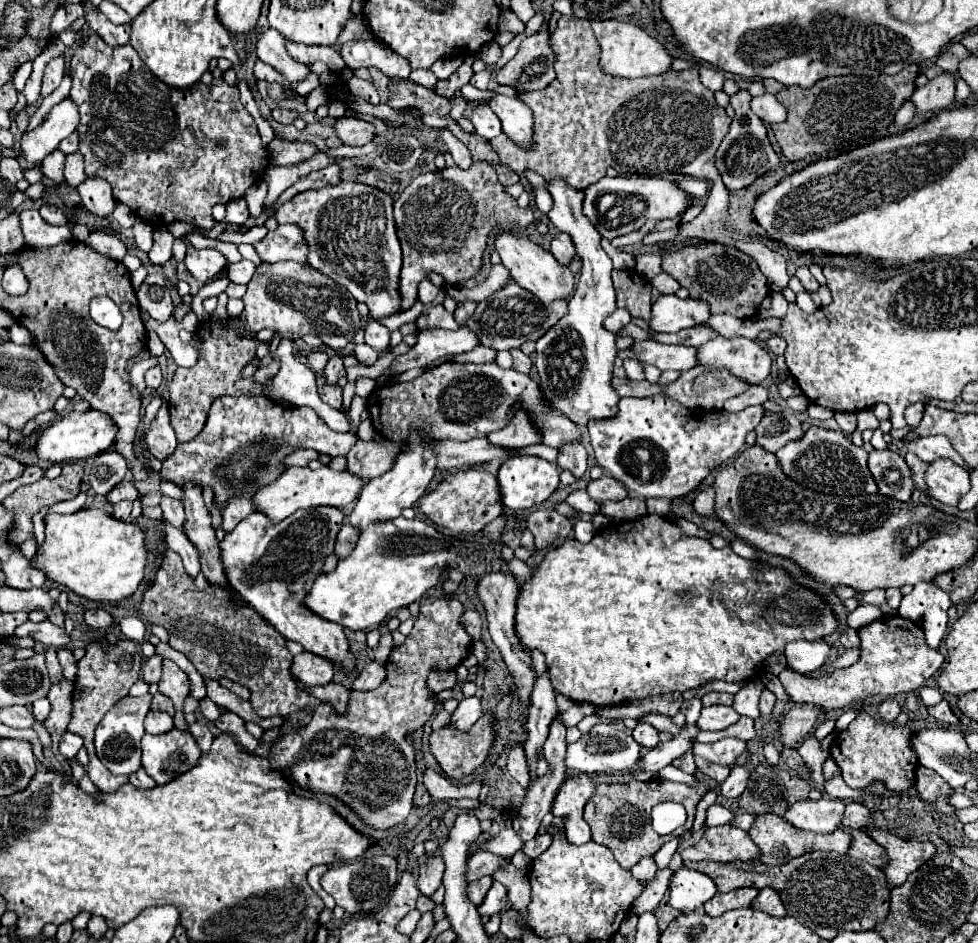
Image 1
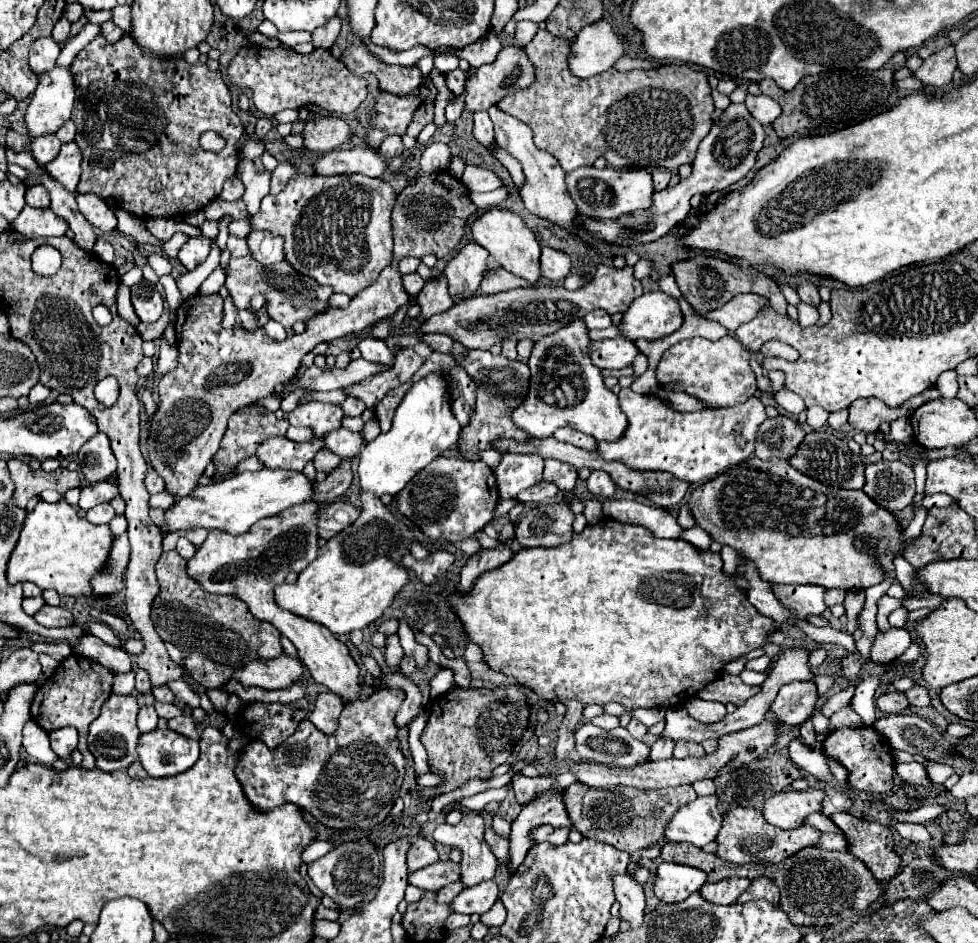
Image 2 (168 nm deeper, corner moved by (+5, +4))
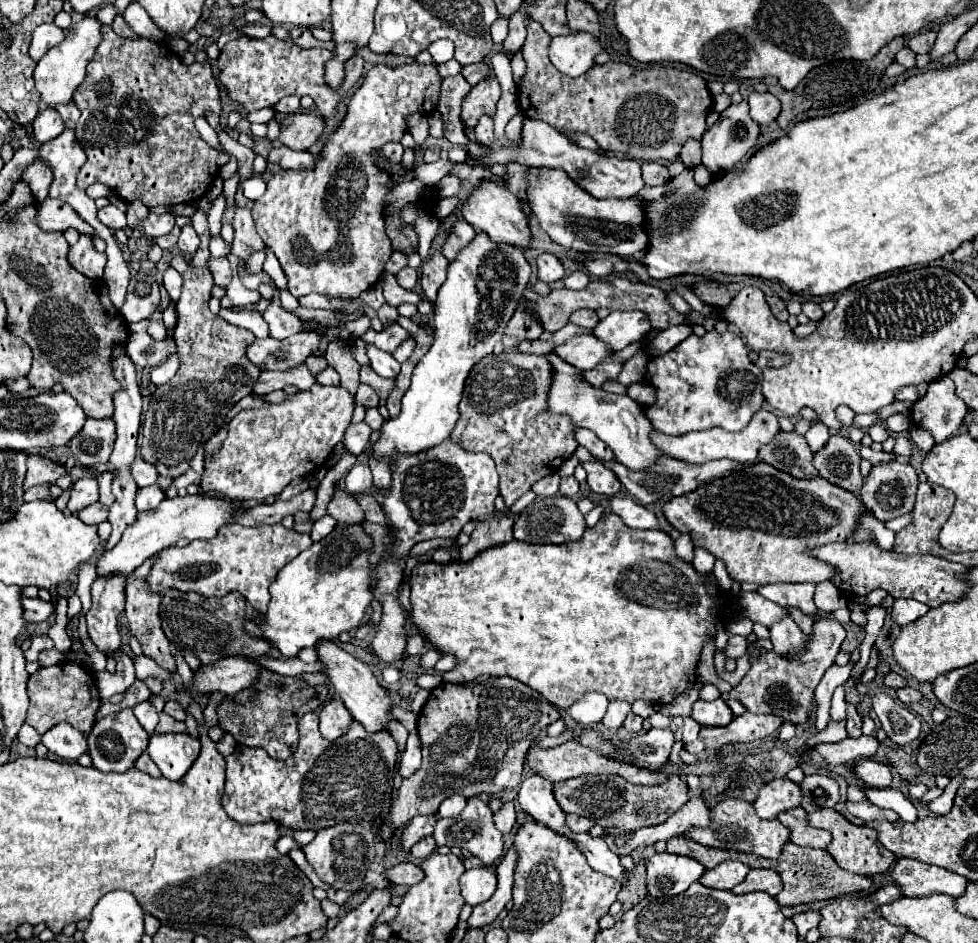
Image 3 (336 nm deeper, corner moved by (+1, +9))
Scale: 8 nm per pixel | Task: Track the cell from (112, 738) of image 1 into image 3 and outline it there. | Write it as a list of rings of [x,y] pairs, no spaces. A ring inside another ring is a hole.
[[[125,709],[117,715],[109,715],[105,719],[101,719],[99,723],[95,723],[95,727],[91,729],[89,735],[89,755],[91,755],[91,763],[95,769],[99,771],[127,771],[135,765],[135,761],[139,759],[139,755],[147,749],[149,743],[149,733],[145,733],[145,729],[137,723],[135,715],[131,709]]]

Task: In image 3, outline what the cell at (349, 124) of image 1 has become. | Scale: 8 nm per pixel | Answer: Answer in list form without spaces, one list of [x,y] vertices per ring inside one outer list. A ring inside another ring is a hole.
[[[291,113],[279,123],[279,143],[293,151],[307,151],[323,131],[323,119],[311,113]]]

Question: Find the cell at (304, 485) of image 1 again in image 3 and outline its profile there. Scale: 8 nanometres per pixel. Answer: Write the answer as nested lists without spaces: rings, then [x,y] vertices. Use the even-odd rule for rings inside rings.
[[[203,493],[187,495],[187,497],[165,497],[155,509],[137,513],[137,519],[131,527],[125,529],[121,541],[109,549],[103,551],[97,559],[97,577],[111,577],[111,575],[129,575],[129,571],[135,571],[145,559],[153,557],[155,553],[163,551],[165,547],[175,545],[179,539],[213,539],[217,535],[221,525],[229,525],[229,519],[225,521],[225,515],[229,511],[235,511],[237,507],[229,501],[219,501],[211,497],[203,497]]]

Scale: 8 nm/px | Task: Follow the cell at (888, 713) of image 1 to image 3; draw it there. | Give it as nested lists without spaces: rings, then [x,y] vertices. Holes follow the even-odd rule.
[[[903,687],[903,689],[897,689],[897,697],[899,697],[905,705],[909,705],[909,703],[921,701],[923,695],[921,695],[917,689],[913,689],[913,687]]]

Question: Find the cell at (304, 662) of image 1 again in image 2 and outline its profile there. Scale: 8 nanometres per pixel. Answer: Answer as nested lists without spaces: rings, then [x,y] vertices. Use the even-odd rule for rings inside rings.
[[[281,654],[273,660],[255,660],[249,668],[241,668],[237,676],[243,686],[261,686],[267,690],[289,688],[291,684],[301,682],[303,678],[303,664],[297,656]]]

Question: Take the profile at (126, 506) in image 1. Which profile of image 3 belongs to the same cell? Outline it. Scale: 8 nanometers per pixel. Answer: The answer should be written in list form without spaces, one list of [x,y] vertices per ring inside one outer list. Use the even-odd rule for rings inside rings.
[[[93,503],[93,505],[89,505],[77,513],[77,517],[88,525],[99,525],[99,523],[107,520],[107,515],[108,507],[103,507],[101,503]]]

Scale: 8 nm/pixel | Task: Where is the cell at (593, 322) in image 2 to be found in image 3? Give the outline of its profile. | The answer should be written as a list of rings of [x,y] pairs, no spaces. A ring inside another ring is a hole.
[[[579,309],[579,311],[573,311],[571,317],[569,317],[569,323],[577,325],[577,327],[585,327],[585,329],[593,329],[599,319],[597,319],[597,313],[591,311],[591,309]]]

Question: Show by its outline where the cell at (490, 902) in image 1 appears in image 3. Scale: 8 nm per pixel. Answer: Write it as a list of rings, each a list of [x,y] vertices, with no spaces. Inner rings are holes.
[[[477,867],[469,869],[459,877],[461,895],[465,903],[475,907],[477,903],[485,903],[497,887],[497,873],[495,867]]]

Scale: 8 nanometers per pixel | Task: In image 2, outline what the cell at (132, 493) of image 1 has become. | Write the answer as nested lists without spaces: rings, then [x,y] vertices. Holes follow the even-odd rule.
[[[101,480],[101,484],[87,484],[81,490],[81,498],[79,498],[79,508],[89,510],[97,504],[103,502],[111,502],[115,496],[119,496],[117,492],[117,484],[109,482],[109,480]]]

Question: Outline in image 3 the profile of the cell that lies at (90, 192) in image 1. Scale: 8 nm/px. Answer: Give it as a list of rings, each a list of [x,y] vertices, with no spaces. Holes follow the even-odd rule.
[[[105,205],[103,209],[99,209],[99,219],[103,225],[107,225],[109,229],[125,229],[127,227],[127,219],[125,219],[125,211],[121,211],[115,205]]]

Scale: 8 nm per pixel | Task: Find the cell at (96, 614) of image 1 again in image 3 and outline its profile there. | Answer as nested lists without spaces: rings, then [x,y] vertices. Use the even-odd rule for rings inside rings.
[[[21,595],[21,605],[23,605],[23,619],[29,623],[39,623],[47,621],[53,615],[53,605],[43,601],[43,599],[29,599]]]

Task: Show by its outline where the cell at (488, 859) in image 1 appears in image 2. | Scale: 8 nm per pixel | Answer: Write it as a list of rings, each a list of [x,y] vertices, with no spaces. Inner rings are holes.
[[[447,860],[447,862],[437,862],[427,868],[421,868],[417,874],[409,874],[409,882],[417,888],[437,892],[441,886],[447,886],[451,882],[459,880],[459,864]]]

